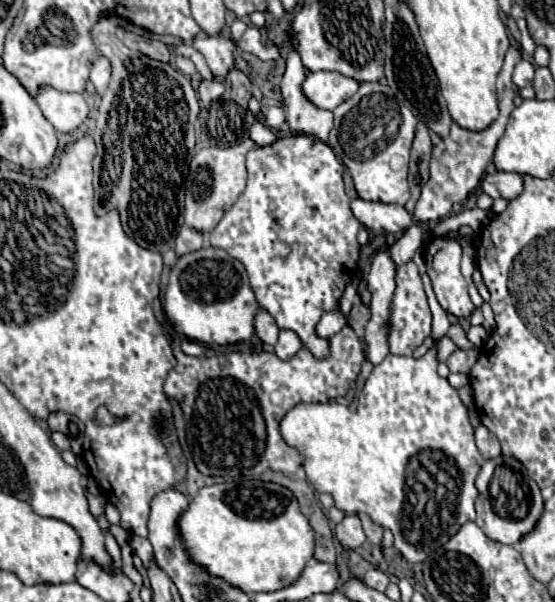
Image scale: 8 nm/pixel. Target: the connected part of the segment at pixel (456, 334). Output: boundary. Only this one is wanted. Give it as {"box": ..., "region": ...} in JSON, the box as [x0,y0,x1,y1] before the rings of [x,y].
{"box":[448,324,476,350],"region":[[[454,324],[452,328],[450,328],[450,332],[448,332],[448,336],[462,348],[462,350],[470,350],[470,348],[474,348],[476,350],[476,346],[470,342],[467,338],[466,332],[462,330],[462,326],[458,326],[458,324]]]}

